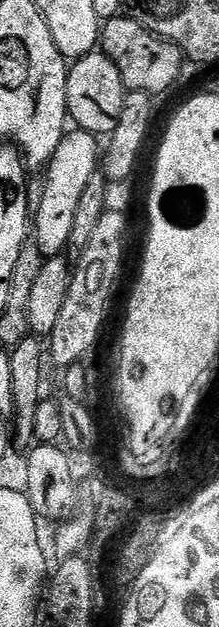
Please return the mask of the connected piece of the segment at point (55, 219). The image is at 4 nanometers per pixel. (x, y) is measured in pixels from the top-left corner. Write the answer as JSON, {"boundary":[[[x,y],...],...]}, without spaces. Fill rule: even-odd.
{"boundary":[[[69,129],[43,171],[44,191],[40,194],[40,203],[34,206],[34,244],[43,252],[45,259],[61,257],[67,251],[82,192],[90,176],[98,173],[102,146],[96,142],[99,142],[97,135],[88,130]]]}

